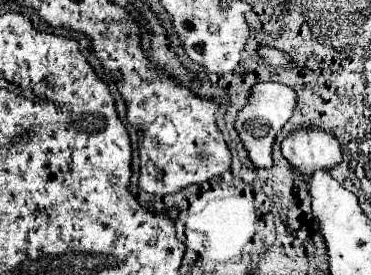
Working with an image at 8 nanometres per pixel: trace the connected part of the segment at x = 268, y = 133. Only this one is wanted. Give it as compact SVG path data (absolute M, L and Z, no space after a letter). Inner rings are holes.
M258 83L252 89L252 97L250 97L248 105L240 111L240 115L236 119L236 131L240 133L240 139L244 141L244 147L250 155L250 161L256 167L272 167L272 145L276 141L278 131L292 117L296 101L298 101L296 91L282 83Z

